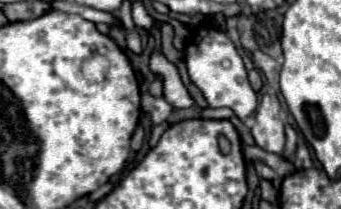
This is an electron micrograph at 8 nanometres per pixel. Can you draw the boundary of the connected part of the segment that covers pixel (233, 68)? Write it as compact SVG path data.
M202 27L194 31L194 37L186 45L186 67L192 83L204 93L210 107L230 107L238 119L244 119L254 113L258 105L258 95L248 83L248 71L242 57L238 55L230 37L212 27Z

